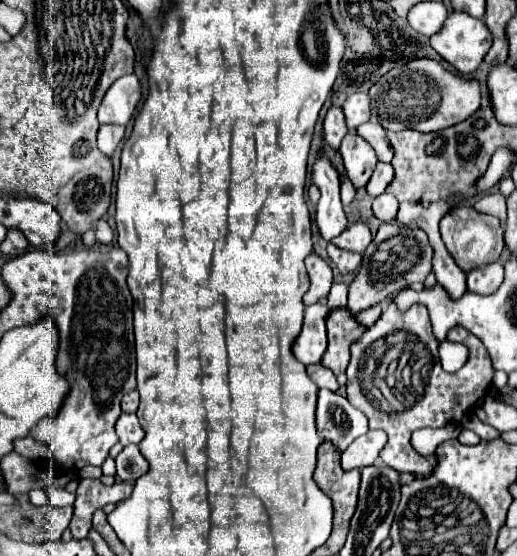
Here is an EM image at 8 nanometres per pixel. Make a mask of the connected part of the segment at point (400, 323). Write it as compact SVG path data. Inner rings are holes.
M389 305L379 321L353 345L359 353L353 353L347 367L349 403L367 415L369 429L383 429L389 437L381 451L383 463L395 471L407 471L415 479L427 479L437 467L437 457L419 455L411 445L411 433L421 427L439 429L449 423L461 423L461 419L473 413L487 395L493 379L491 359L479 337L463 329L451 329L447 341L461 343L469 349L469 357L461 371L443 371L437 353L439 341L431 333L425 305L413 305L405 313Z

